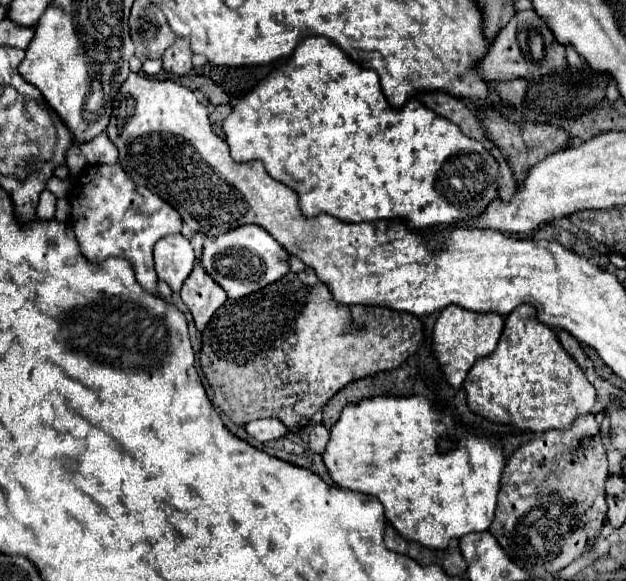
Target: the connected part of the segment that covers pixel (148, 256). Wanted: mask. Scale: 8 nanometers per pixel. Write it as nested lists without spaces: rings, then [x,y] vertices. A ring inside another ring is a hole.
[[[119,163],[87,167],[71,193],[71,207],[71,227],[83,257],[87,257],[89,263],[103,263],[109,257],[127,259],[133,265],[139,285],[147,293],[157,295],[153,245],[161,237],[181,233],[183,221],[179,213],[147,187],[137,187]]]

